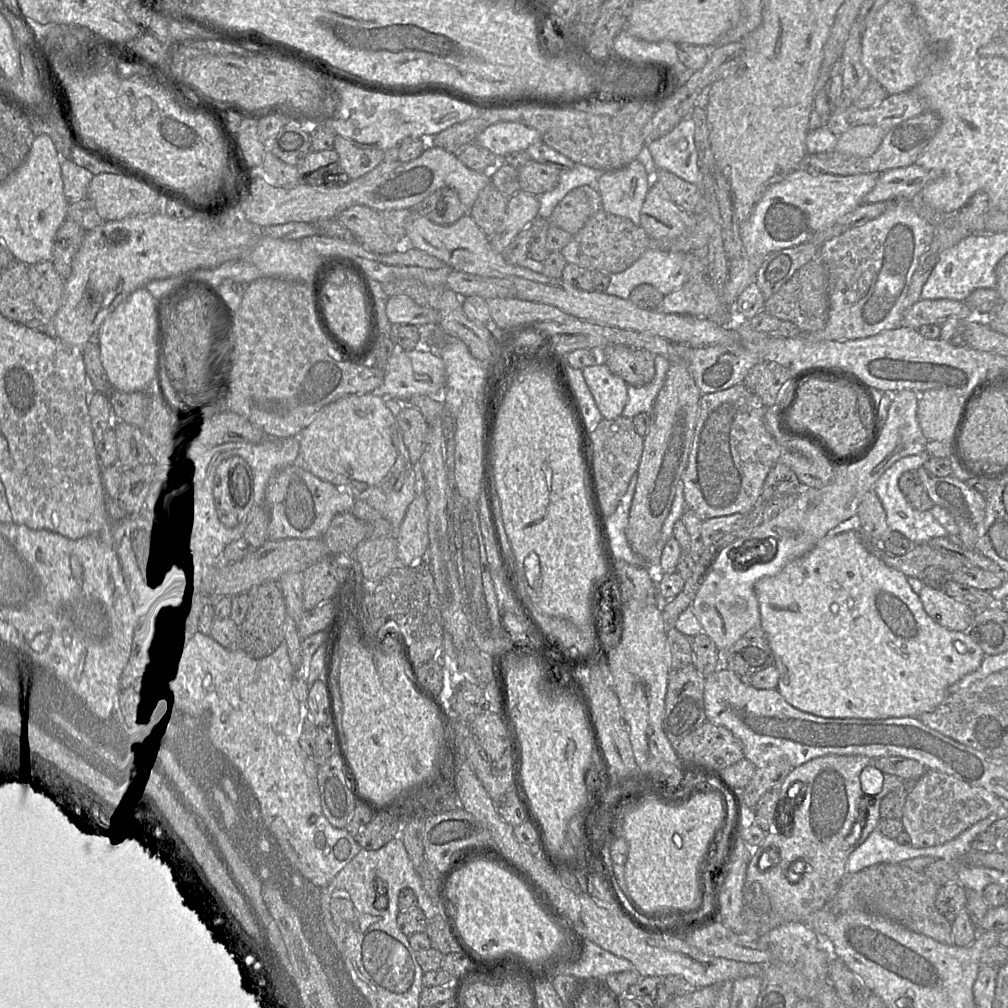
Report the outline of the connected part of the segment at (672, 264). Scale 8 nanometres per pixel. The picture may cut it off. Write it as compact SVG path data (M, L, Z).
M647 249L629 268L620 273L610 274L606 294L628 299L632 290L640 284L649 284L664 296L681 288L689 279L692 269L692 257L682 252L663 252Z

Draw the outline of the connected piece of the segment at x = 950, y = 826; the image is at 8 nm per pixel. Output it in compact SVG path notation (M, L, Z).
M926 770L908 792L903 808L902 824L914 848L942 845L963 831L997 813L1003 806L1002 799L983 787L972 786L945 773Z

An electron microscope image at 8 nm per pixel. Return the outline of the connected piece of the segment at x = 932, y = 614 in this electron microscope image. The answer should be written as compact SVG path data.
M923 586L918 596L927 615L937 624L954 632L968 631L976 613L967 605L928 586Z

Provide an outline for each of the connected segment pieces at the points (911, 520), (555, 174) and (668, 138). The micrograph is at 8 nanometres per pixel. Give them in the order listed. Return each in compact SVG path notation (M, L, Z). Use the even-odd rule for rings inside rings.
M924 451L921 454L910 455L899 459L878 478L873 485L873 490L886 512L886 522L890 530L900 532L914 544L928 543L932 538L943 537L949 539L957 546L962 546L959 535L948 533L930 511L918 511L914 509L898 487L898 480L904 472L916 471L929 458L930 456Z
M532 159L518 169L520 189L537 197L552 190L558 184L559 175L560 171L556 167Z
M685 117L669 133L648 143L648 147L646 147L646 144L643 146L636 159L643 164L647 174L651 177L651 184L652 177L654 176L658 169L661 169L675 174L684 181L687 181L698 186L700 185L700 167L698 161L698 153L695 146L694 134L695 134L694 121L692 120L691 117Z

